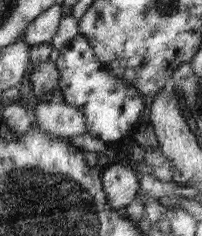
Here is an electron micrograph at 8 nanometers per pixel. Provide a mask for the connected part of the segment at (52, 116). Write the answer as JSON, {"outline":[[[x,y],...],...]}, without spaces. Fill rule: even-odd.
{"outline":[[[61,100],[39,103],[35,109],[35,122],[43,132],[56,138],[72,138],[74,135],[87,135],[85,116],[77,107],[73,107]]]}

